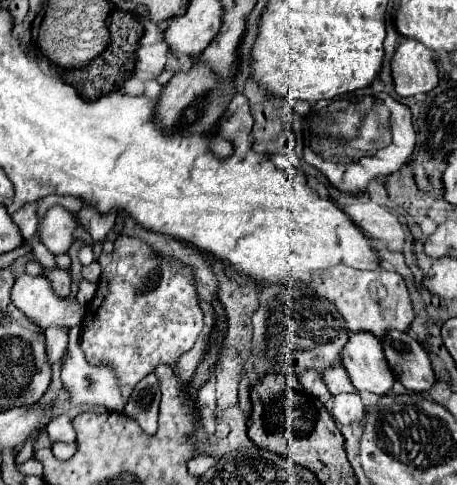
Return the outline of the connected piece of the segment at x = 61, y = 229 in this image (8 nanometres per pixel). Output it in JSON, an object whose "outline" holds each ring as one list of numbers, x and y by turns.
{"outline":[[54,206,40,222,40,240,52,254,66,254,74,240,74,216,62,206]]}

